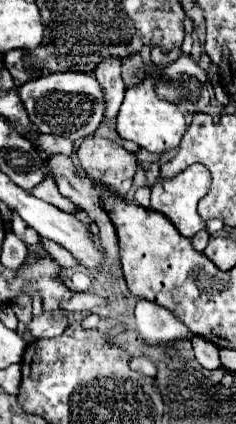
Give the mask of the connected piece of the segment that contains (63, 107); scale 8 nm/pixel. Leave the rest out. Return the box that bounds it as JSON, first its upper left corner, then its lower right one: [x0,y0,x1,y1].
[18,72,104,142]

